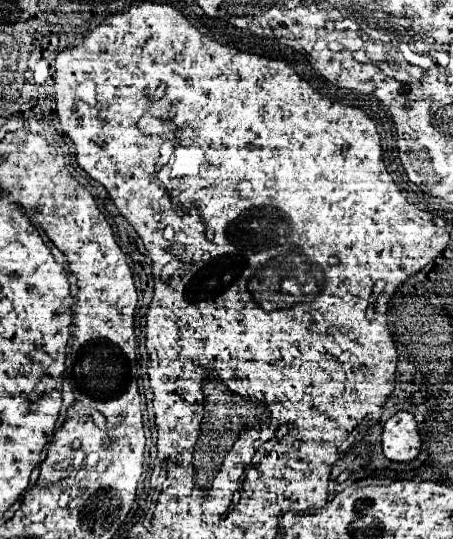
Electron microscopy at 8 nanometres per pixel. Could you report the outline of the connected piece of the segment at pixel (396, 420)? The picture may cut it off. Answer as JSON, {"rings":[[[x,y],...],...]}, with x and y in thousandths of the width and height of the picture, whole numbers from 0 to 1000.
{"rings":[[[881,761],[845,790],[845,842],[868,857],[903,857],[925,842],[929,813],[907,764]]]}

